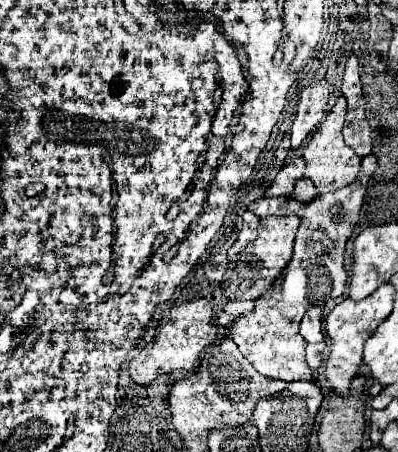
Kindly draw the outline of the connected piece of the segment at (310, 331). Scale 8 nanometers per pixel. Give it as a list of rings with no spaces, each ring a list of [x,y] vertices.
[[[309,307],[301,319],[301,335],[307,343],[323,341],[323,309]]]

